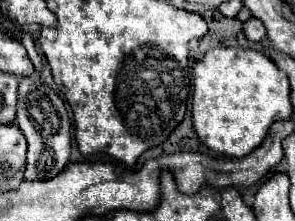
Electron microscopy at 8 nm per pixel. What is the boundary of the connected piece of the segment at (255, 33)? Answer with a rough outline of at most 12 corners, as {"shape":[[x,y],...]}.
{"shape":[[256,17],[244,23],[250,41],[266,39],[266,27]]}

